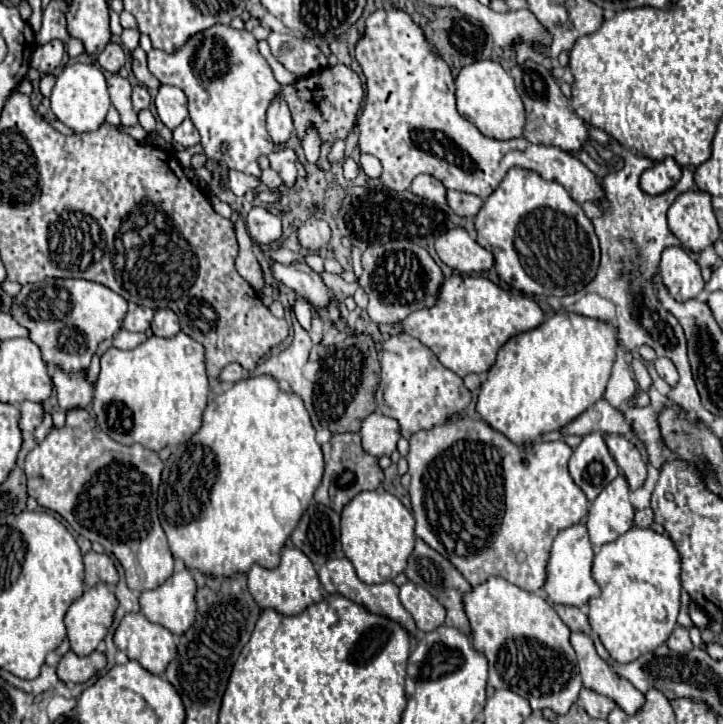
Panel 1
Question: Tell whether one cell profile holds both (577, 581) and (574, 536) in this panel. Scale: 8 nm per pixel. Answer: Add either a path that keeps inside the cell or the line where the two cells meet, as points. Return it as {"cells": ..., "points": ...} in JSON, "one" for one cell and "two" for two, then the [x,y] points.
{"cells":"one","points":[[566,552]]}

